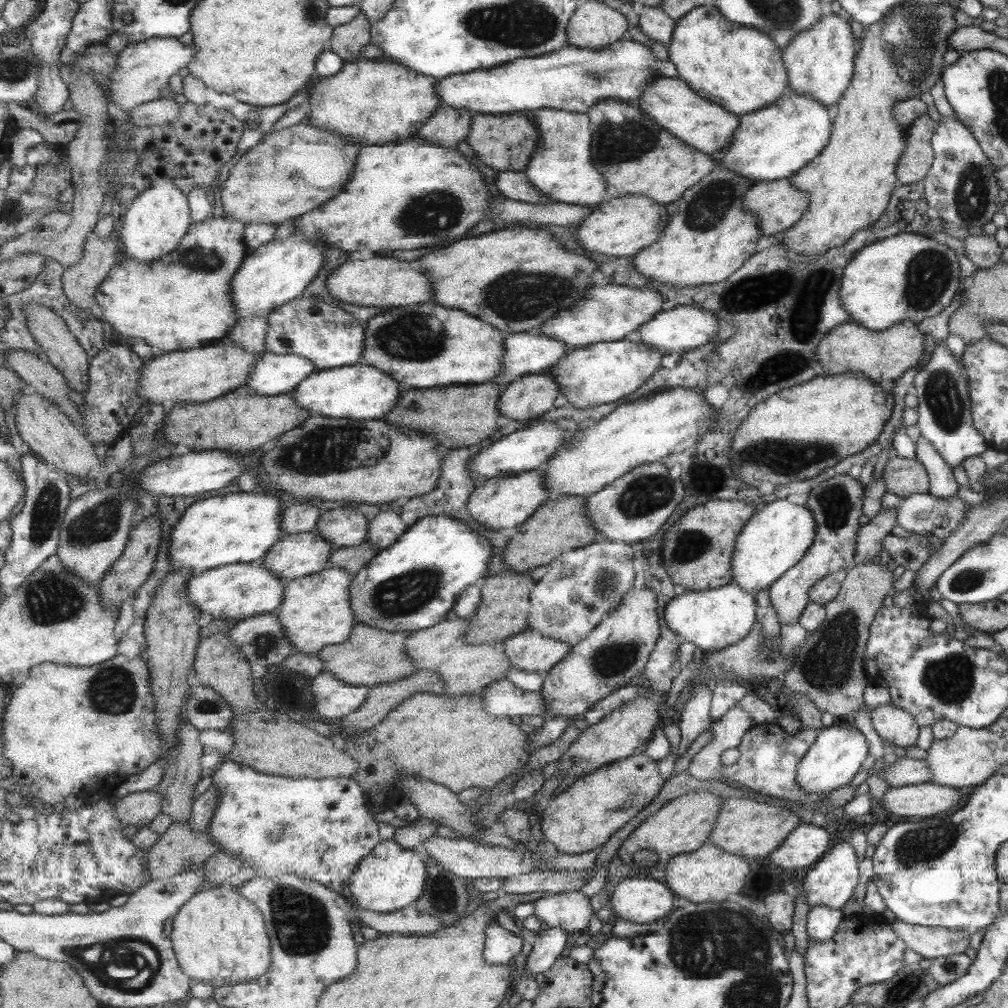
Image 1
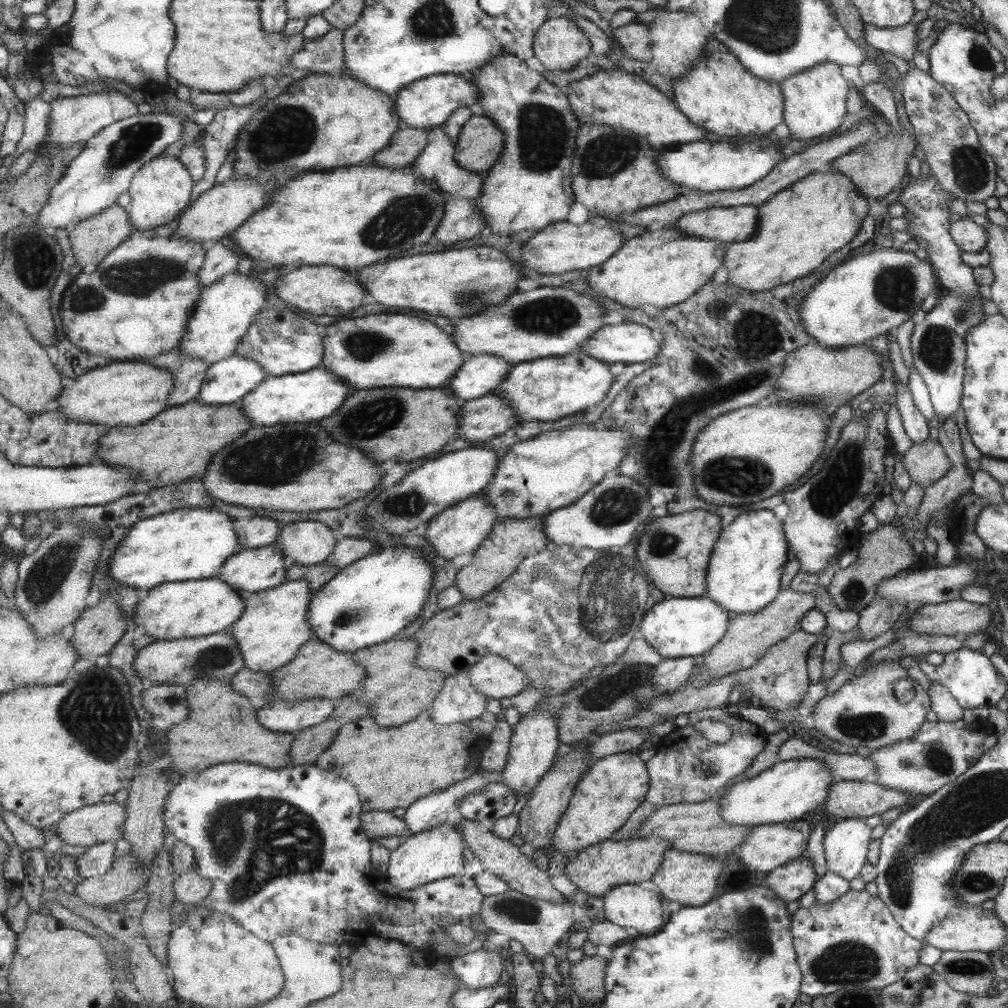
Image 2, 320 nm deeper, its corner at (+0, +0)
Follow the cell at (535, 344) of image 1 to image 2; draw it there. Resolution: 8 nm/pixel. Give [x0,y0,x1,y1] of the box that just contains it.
[441,354,513,404]

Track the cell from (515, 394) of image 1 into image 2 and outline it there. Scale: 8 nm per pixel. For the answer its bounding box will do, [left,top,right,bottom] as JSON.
[458,393,519,445]

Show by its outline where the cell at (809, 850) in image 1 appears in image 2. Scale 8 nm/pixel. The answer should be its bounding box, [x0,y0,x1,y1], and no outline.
[738,821,809,874]

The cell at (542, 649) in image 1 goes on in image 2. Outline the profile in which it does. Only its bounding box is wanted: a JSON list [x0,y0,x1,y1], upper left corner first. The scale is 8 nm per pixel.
[468,654,529,698]

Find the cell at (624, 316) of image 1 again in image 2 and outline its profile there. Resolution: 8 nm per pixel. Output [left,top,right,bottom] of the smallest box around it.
[452,286,604,364]

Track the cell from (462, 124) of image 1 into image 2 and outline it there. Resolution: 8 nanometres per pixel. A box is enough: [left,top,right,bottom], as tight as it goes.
[369,127,433,170]

